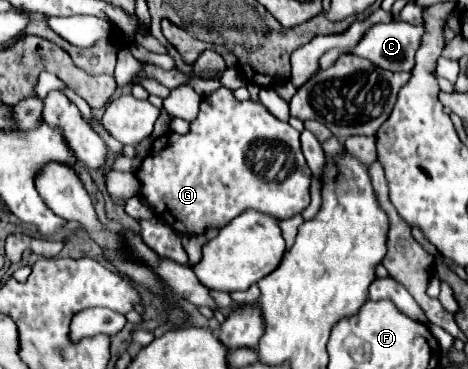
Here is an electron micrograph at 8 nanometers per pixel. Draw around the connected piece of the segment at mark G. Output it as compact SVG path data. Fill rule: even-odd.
M220 88L208 96L202 98L202 104L200 104L200 114L198 118L192 122L190 126L190 132L188 134L176 134L176 132L170 132L166 136L160 136L154 140L154 146L152 146L152 152L144 158L140 170L136 172L140 184L142 184L142 196L144 200L150 204L150 208L154 210L156 216L160 216L160 220L166 220L176 232L180 234L204 234L208 228L212 226L224 226L228 224L232 218L236 218L238 214L246 212L248 208L256 208L258 212L262 214L268 214L276 220L286 220L286 218L292 218L300 212L304 212L304 208L310 204L310 180L312 180L312 172L302 156L302 150L300 150L300 132L296 132L288 122L280 122L276 120L262 104L252 104L252 102L238 102L232 98L232 90L228 88Z

